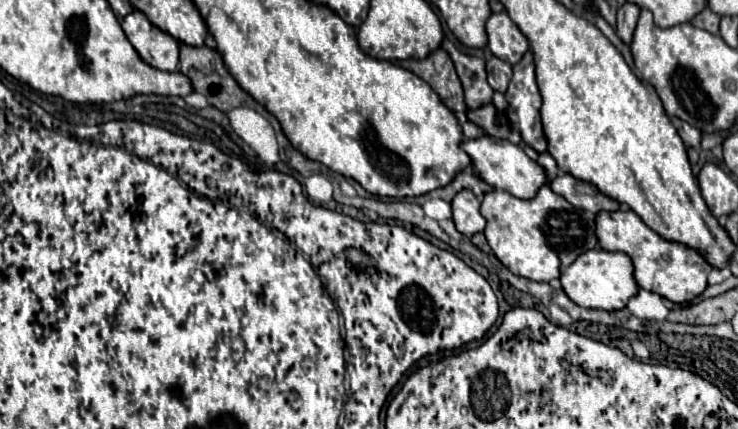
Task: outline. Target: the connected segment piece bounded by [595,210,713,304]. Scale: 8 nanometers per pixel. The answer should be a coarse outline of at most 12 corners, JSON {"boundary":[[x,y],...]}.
{"boundary":[[601,210],[603,250],[631,258],[635,282],[691,302],[713,266],[633,210]]}

